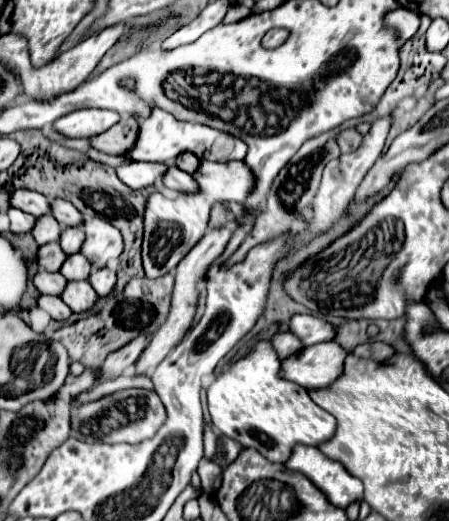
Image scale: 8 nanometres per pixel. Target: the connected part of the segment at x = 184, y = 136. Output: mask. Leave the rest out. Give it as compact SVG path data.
M153 107L151 115L139 125L139 133L137 133L137 141L135 145L123 155L129 161L151 161L151 163L173 163L177 159L177 155L181 151L191 151L195 153L201 161L219 161L219 163L227 163L227 161L243 161L247 155L247 143L241 141L239 137L233 137L225 131L207 127L207 125L199 125L199 123L185 123L185 121L177 121L171 113Z

